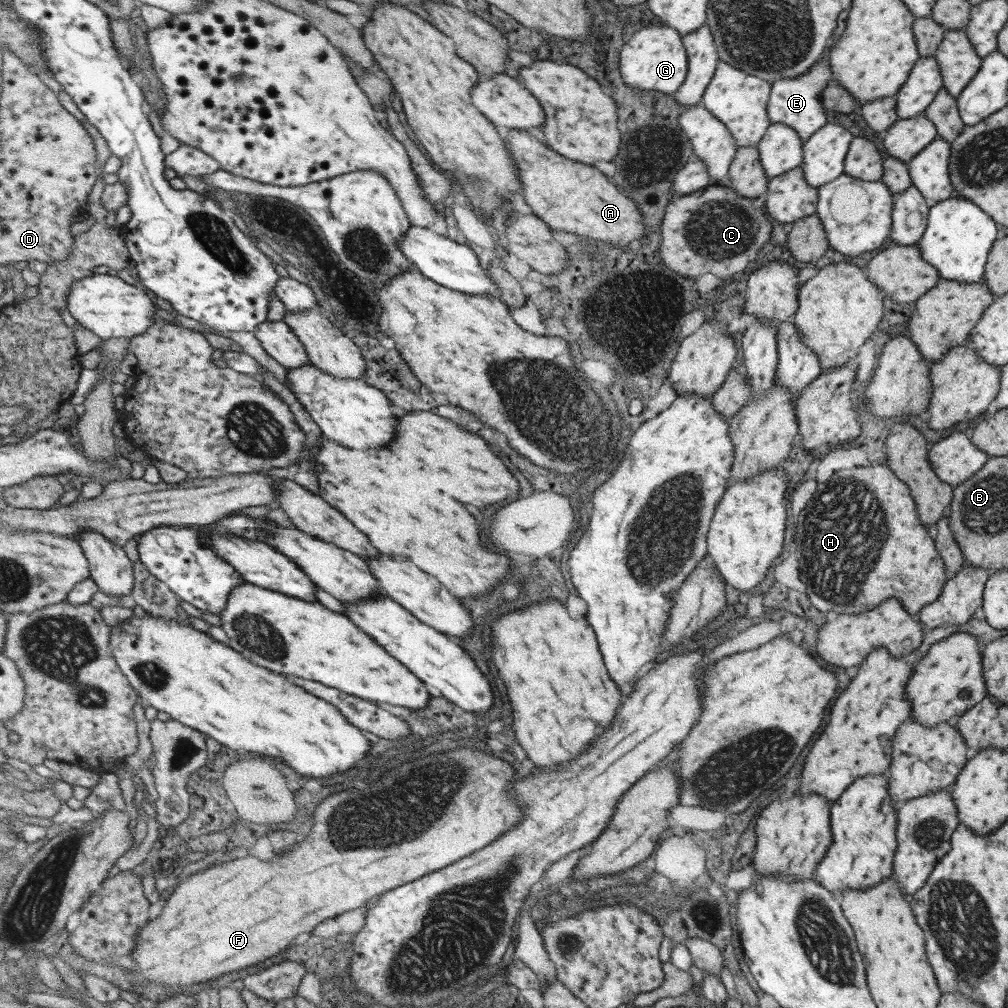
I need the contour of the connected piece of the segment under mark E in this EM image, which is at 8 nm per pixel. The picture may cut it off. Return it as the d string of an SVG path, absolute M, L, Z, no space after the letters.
M842 10L837 15L835 29L831 33L827 47L823 48L821 57L811 65L809 71L796 76L796 78L781 79L770 83L770 96L766 105L766 115L769 122L786 124L797 133L797 136L802 142L805 142L816 130L819 130L819 128L827 123L826 110L819 103L818 95L823 92L823 88L827 88L831 84L831 73L829 71L829 63L827 63L827 54L829 54L829 47L833 46L835 40L843 34L847 13L847 10Z

